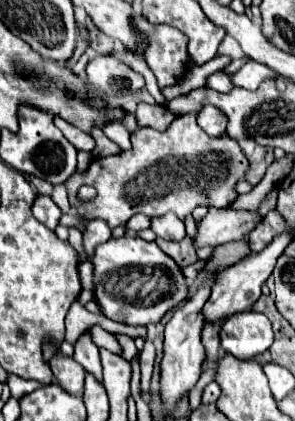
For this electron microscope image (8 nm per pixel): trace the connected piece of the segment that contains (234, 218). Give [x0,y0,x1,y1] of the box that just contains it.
[195,208,265,248]

